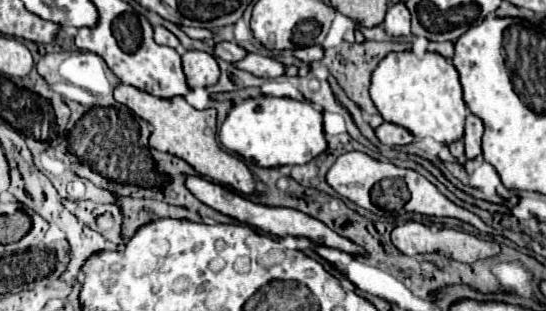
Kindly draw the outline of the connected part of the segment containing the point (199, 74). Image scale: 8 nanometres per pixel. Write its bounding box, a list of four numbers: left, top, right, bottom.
[183,51,219,87]

